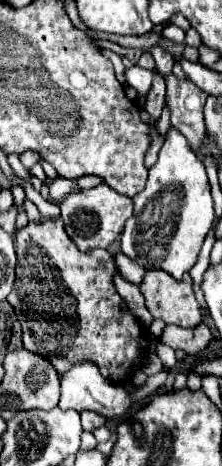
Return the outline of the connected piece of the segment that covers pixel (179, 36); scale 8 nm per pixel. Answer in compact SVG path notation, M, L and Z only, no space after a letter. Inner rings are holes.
M167 26L163 30L163 36L175 44L185 44L185 30L181 30L179 26Z

